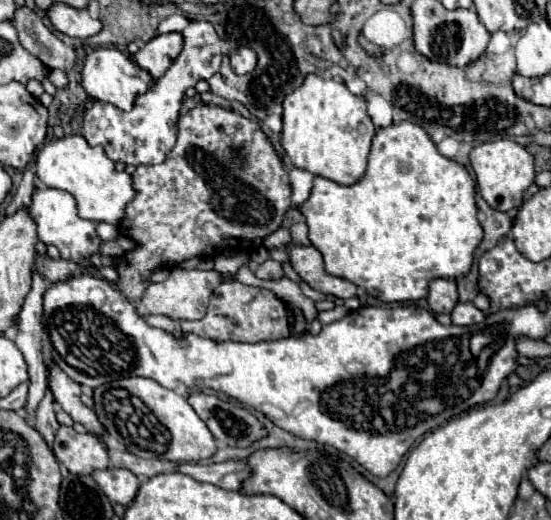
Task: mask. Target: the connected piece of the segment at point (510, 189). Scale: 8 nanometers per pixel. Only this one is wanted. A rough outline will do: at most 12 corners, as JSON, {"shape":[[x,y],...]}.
{"shape":[[509,139],[469,153],[479,193],[497,211],[521,207],[533,155]]}

